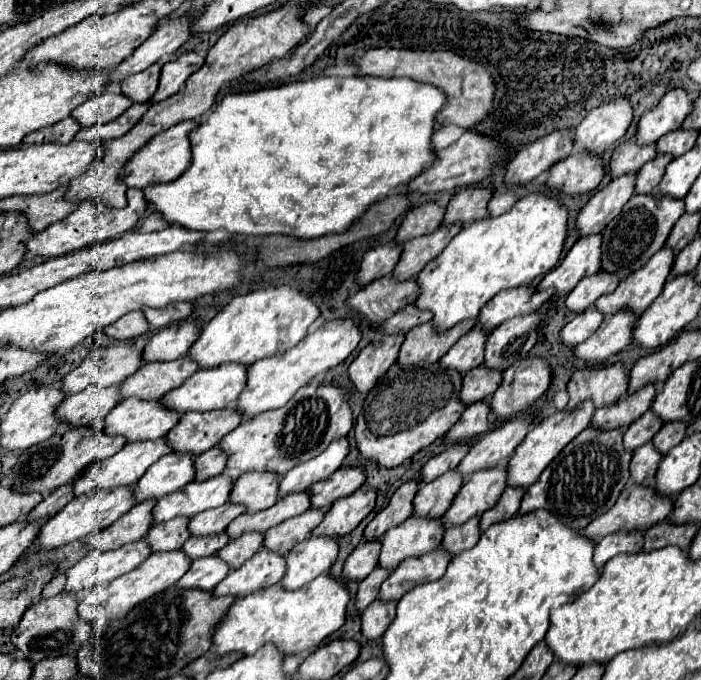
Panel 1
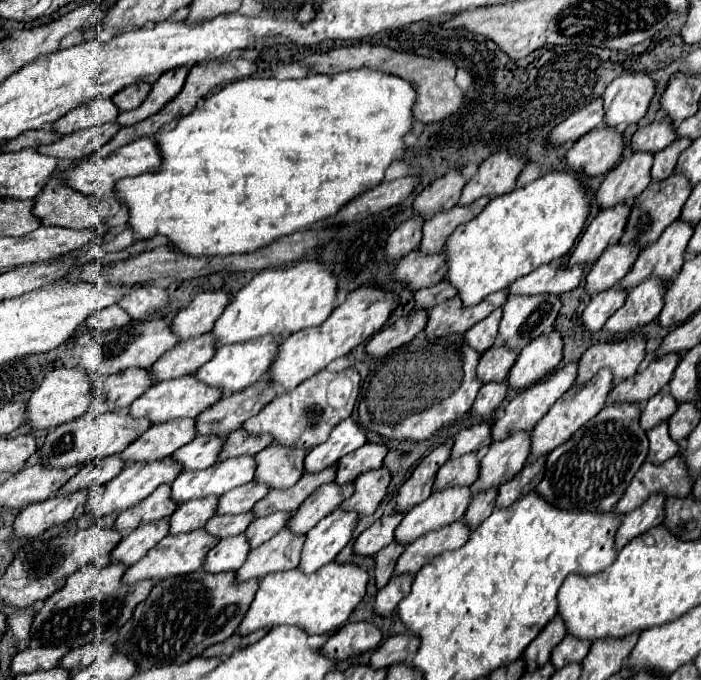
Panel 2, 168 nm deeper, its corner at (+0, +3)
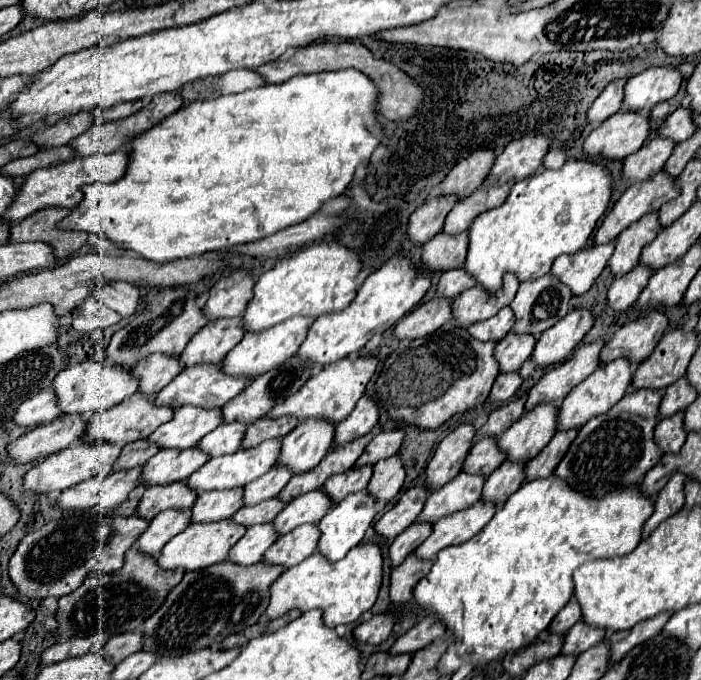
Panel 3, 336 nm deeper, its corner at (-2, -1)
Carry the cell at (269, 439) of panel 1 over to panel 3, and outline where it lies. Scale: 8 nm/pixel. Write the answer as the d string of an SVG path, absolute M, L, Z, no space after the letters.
M360 355L354 361L350 359L342 359L338 363L330 363L326 367L322 367L318 373L314 373L300 391L296 391L296 395L290 395L284 403L276 405L268 417L278 417L278 415L296 415L300 421L308 419L308 417L324 417L330 419L334 423L340 423L342 419L346 419L356 401L362 397L366 383L372 379L374 371L378 365L378 357L376 355Z

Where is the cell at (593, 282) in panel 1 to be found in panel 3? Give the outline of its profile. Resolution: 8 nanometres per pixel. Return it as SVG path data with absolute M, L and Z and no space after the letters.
M654 211L654 215L646 215L646 219L640 219L622 231L622 235L618 235L616 251L610 259L612 275L624 275L634 269L634 265L640 261L642 247L648 245L660 233L660 229L662 225L658 221L658 211Z

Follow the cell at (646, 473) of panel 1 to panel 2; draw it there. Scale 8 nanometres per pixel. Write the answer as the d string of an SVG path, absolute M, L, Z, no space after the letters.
M660 423L654 429L650 429L648 441L650 441L650 451L646 457L648 463L652 461L652 463L660 465L678 453L678 445L674 445L674 441L668 435L668 423Z

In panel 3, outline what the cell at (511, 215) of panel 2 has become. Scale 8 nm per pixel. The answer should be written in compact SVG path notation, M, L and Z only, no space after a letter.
M570 159L560 169L544 169L522 181L516 181L504 205L478 215L472 223L466 271L474 275L476 281L488 291L496 291L502 285L506 271L512 271L518 281L532 281L550 273L550 267L558 255L572 255L586 247L590 235L596 229L596 223L610 205L612 189L614 183L610 171L590 159Z

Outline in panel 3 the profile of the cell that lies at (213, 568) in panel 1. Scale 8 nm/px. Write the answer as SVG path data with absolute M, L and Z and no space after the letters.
M260 523L246 531L246 535L230 549L230 561L238 565L254 565L262 561L266 549L280 537L274 523Z

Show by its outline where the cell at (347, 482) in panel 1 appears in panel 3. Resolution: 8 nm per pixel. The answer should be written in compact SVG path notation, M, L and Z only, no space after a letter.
M392 429L392 431L380 431L364 449L360 459L354 467L362 467L366 463L378 463L380 459L388 459L400 451L404 439L404 429Z

